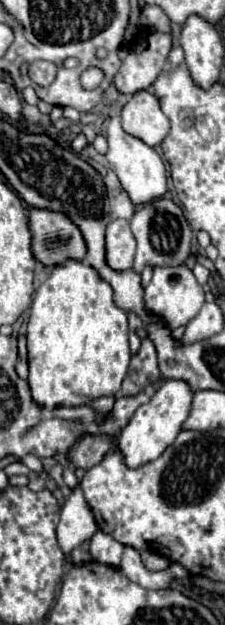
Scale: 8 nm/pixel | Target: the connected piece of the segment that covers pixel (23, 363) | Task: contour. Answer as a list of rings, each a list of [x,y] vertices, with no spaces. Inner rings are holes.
[[[19,334],[17,340],[19,340],[19,362],[17,362],[17,374],[25,380],[25,378],[27,378],[27,342],[25,334]]]

